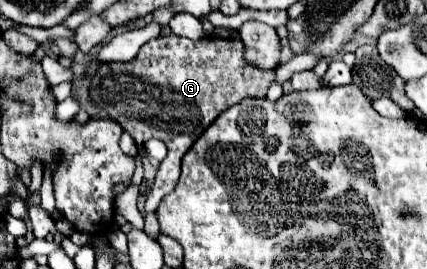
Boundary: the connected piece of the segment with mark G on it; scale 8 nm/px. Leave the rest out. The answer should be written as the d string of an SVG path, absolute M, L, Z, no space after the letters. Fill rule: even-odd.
M169 33L151 39L131 63L103 63L97 77L91 81L91 99L99 109L105 109L111 119L119 121L119 125L137 143L153 137L167 145L169 153L165 165L171 169L159 167L161 173L157 173L145 205L147 213L151 213L157 209L161 199L175 189L179 181L181 159L197 141L197 137L201 137L201 133L225 109L247 97L265 97L271 83L273 69L265 71L245 63L243 43L237 39L223 41L205 37L201 41L191 41L187 37ZM135 79L141 81L141 91L133 89Z

